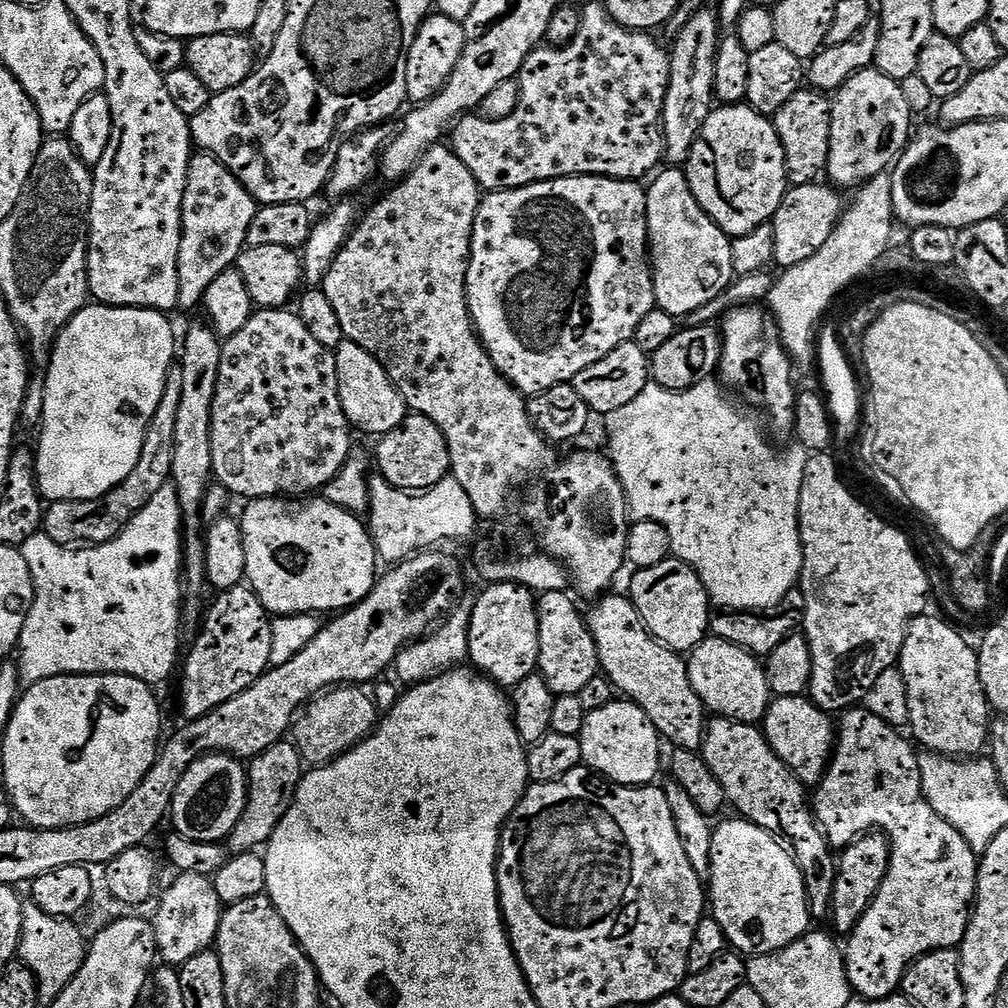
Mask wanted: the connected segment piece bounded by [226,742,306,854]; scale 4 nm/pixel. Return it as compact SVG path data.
M281 742L262 750L262 754L251 757L246 768L248 774L248 802L238 826L226 841L229 853L255 852L267 845L268 839L278 830L282 818L291 810L306 771L306 761L299 748L292 742Z

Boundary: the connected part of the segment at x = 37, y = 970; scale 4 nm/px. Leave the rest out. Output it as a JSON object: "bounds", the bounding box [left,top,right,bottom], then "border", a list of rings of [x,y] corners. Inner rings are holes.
{"bounds":[18,902,86,1001],"border":[[[28,902],[24,905],[18,960],[35,974],[36,981],[40,983],[41,1001],[58,999],[84,964],[86,938],[84,940],[76,923],[75,919],[59,920],[46,914],[46,910],[42,910],[36,903]]]}

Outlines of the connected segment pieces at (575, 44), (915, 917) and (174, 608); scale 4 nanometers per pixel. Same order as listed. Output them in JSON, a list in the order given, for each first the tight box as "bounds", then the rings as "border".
[{"bounds":[450,2,672,193],"border":[[[600,2],[600,4],[588,4],[583,5],[582,15],[580,17],[580,29],[578,34],[572,40],[570,44],[563,45],[563,47],[548,47],[548,46],[537,46],[535,50],[529,54],[524,60],[523,72],[522,72],[522,83],[519,85],[519,101],[516,108],[508,117],[502,118],[501,120],[487,120],[483,115],[480,114],[465,114],[460,117],[459,120],[455,121],[454,127],[450,132],[450,147],[455,152],[456,157],[466,166],[466,170],[470,170],[470,174],[474,174],[474,178],[480,184],[481,189],[485,193],[499,192],[501,190],[507,190],[509,188],[525,188],[531,184],[537,184],[538,182],[546,182],[547,180],[557,180],[563,176],[609,176],[615,180],[634,180],[637,182],[643,181],[643,176],[647,177],[649,174],[655,173],[657,169],[661,167],[662,161],[665,159],[664,155],[664,103],[666,102],[666,90],[670,86],[670,74],[672,73],[672,57],[667,47],[663,48],[658,41],[655,40],[655,35],[649,34],[644,30],[637,30],[634,28],[624,28],[620,25],[610,13],[608,13],[607,3]]]},{"bounds":[814,710,978,1000],"border":[[[848,710],[839,717],[838,720],[838,739],[834,749],[834,755],[828,765],[828,770],[824,774],[824,779],[814,788],[814,815],[816,823],[820,829],[824,831],[824,836],[828,839],[833,849],[843,850],[854,841],[873,830],[879,830],[888,837],[892,846],[892,861],[888,867],[888,873],[884,879],[884,884],[880,888],[880,893],[876,895],[871,906],[866,910],[866,914],[858,922],[858,926],[847,937],[848,948],[843,949],[844,965],[848,971],[848,982],[852,985],[853,993],[857,997],[866,1000],[881,1000],[887,996],[893,995],[903,985],[904,973],[908,971],[909,966],[928,952],[937,952],[940,948],[959,949],[960,943],[964,941],[964,935],[968,929],[968,922],[974,907],[976,899],[976,873],[978,871],[978,854],[968,845],[966,838],[962,838],[962,834],[958,834],[958,830],[954,826],[950,826],[950,822],[946,822],[941,816],[933,810],[930,802],[924,797],[924,786],[920,777],[920,756],[916,752],[917,745],[913,743],[907,735],[903,736],[901,729],[895,724],[888,724],[882,718],[878,718],[874,714],[863,716],[862,713],[856,712],[860,710]]]},{"bounds":[18,486,184,686],"border":[[[169,486],[162,490],[158,490],[158,494],[154,494],[154,498],[150,498],[150,502],[146,502],[144,509],[141,510],[134,519],[132,519],[130,526],[126,526],[126,530],[122,530],[122,534],[118,538],[114,538],[105,544],[93,544],[91,546],[69,546],[66,544],[59,544],[58,542],[51,540],[48,533],[43,530],[36,532],[30,538],[26,538],[26,542],[22,546],[22,551],[26,558],[26,566],[30,566],[30,574],[32,575],[32,581],[34,582],[34,602],[30,606],[30,614],[26,618],[26,622],[22,626],[22,634],[20,635],[20,642],[18,645],[18,657],[20,656],[21,664],[19,664],[21,681],[23,681],[25,685],[31,686],[38,682],[42,682],[43,680],[54,678],[55,676],[133,676],[147,684],[159,686],[163,680],[170,679],[172,671],[174,671],[175,668],[177,671],[178,665],[182,660],[182,650],[180,654],[180,632],[182,633],[182,565],[184,562],[183,530],[184,514],[180,510],[180,495],[176,492],[175,487]]]}]

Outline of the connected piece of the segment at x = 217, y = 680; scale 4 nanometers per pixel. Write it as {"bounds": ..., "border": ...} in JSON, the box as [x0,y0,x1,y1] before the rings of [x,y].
{"bounds":[180,586,272,721],"border":[[[241,586],[231,588],[219,593],[215,597],[217,600],[211,601],[207,609],[204,623],[200,626],[200,631],[195,633],[192,650],[187,651],[182,662],[182,672],[184,677],[180,680],[180,706],[184,710],[185,721],[197,720],[206,714],[210,714],[218,706],[230,702],[242,690],[246,690],[250,685],[256,683],[256,679],[263,676],[270,667],[270,646],[272,645],[272,620],[270,614],[262,606],[262,602],[256,597],[251,587]]]}

